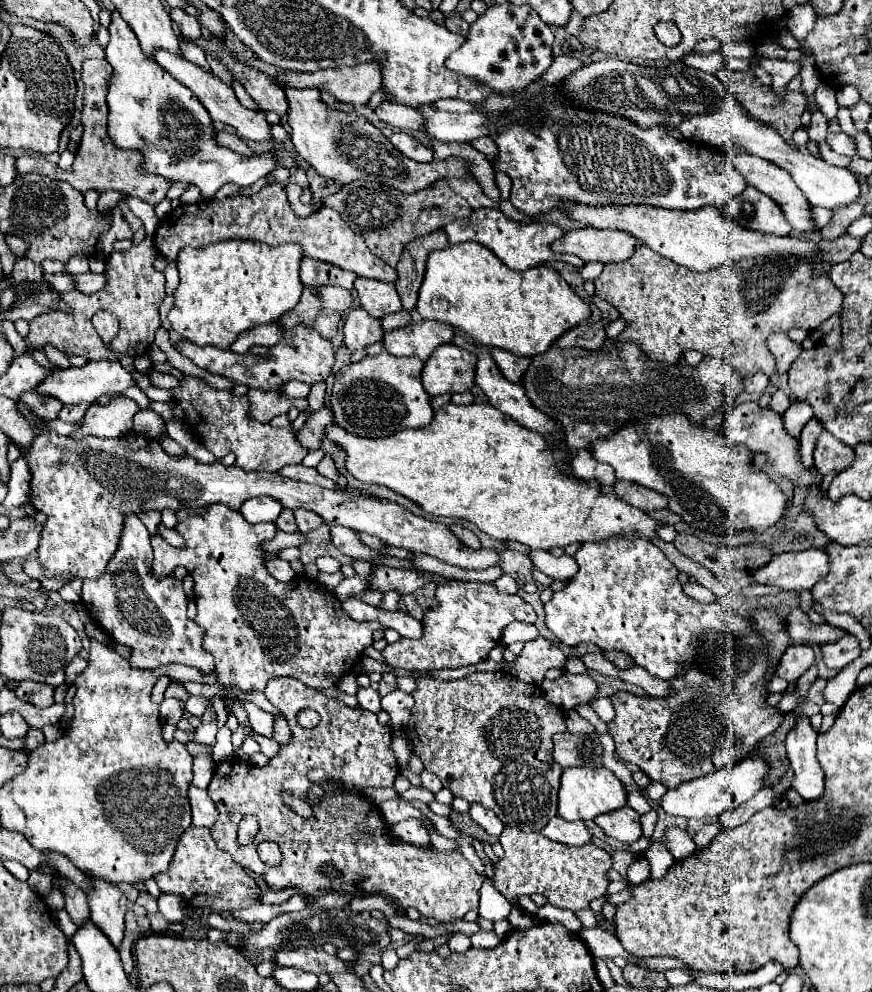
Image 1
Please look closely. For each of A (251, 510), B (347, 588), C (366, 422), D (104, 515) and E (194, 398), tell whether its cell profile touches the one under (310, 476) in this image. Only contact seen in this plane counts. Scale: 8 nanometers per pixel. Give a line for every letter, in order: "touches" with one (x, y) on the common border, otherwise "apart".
A: apart
B: apart
C: apart
D: touches (305, 482)
E: touches (288, 464)

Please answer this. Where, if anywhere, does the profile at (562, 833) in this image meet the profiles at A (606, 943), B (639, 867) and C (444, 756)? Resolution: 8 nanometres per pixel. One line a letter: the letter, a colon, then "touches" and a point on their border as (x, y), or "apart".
A: apart
B: apart
C: touches (547, 822)

